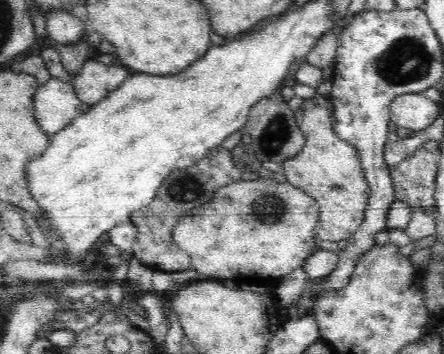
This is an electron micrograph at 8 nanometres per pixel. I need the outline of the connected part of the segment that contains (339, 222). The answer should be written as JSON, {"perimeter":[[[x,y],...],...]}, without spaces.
{"perimeter":[[[316,93],[294,112],[306,143],[295,157],[282,163],[288,183],[313,197],[320,206],[320,219],[314,231],[317,241],[351,240],[364,223],[371,195],[366,175],[363,175],[359,152],[354,145],[341,139],[335,132],[332,105],[328,96]]]}

